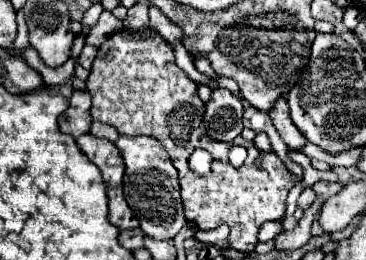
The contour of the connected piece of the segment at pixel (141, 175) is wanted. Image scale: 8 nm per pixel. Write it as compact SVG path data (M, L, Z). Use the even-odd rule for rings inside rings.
M120 137L116 141L124 159L124 197L134 211L144 235L156 241L170 241L186 225L184 209L180 201L178 171L174 169L166 149L158 139L152 137Z

